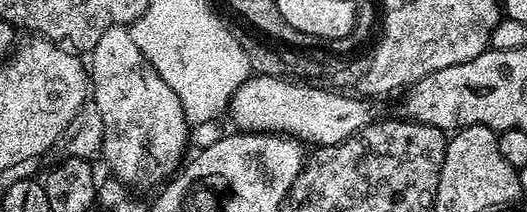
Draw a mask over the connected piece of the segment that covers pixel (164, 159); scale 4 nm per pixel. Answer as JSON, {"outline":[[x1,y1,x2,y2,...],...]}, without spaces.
{"outline":[[130,27,105,30,105,34,101,34,101,39,97,41,97,46,90,49,89,56,89,84,93,89,93,103,97,106,103,123,102,159,107,159,108,166,115,171,112,172,114,179,122,184,136,189,158,189,164,181,176,175,184,159,183,151,187,148,189,123,177,94,173,94,173,90,165,86,165,78,161,78,161,74,157,74,157,70,153,70,153,66,147,61,145,54,141,54,137,42,133,42]]}

